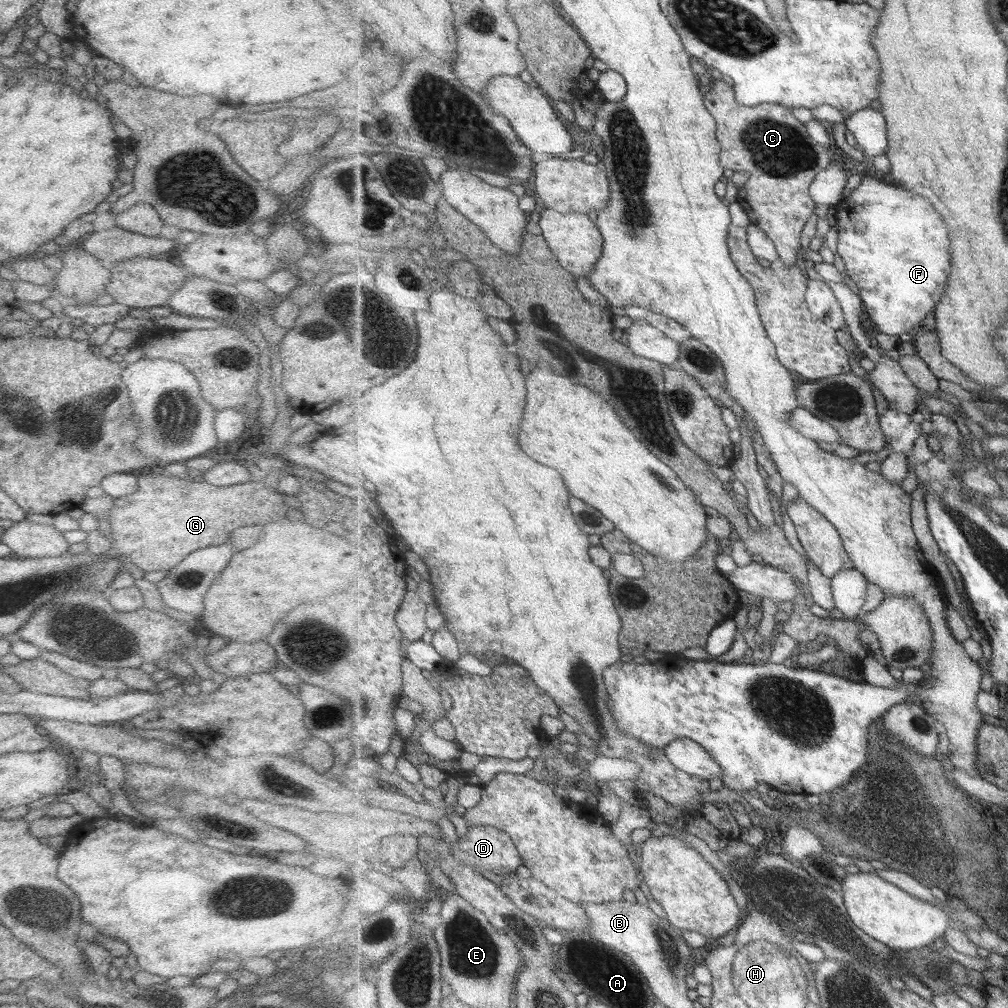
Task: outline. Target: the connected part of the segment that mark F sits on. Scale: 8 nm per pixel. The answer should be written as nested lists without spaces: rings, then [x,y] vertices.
[[[869,173],[861,179],[861,183],[854,188],[850,194],[848,194],[843,201],[836,206],[835,218],[838,232],[838,246],[837,252],[841,256],[843,262],[846,266],[846,272],[848,276],[855,282],[857,288],[860,292],[860,297],[864,303],[864,308],[869,314],[869,318],[873,324],[873,327],[877,329],[878,332],[883,332],[883,334],[889,334],[889,336],[897,336],[899,334],[910,333],[914,334],[923,324],[925,316],[929,312],[936,312],[937,303],[941,302],[944,298],[945,293],[948,290],[949,277],[953,274],[953,256],[951,256],[951,236],[949,232],[949,226],[945,226],[943,222],[944,218],[941,218],[941,214],[933,208],[933,204],[923,198],[923,196],[917,196],[909,190],[903,190],[903,188],[895,188],[895,186],[889,186],[887,184],[889,179],[876,176],[874,173]]]

